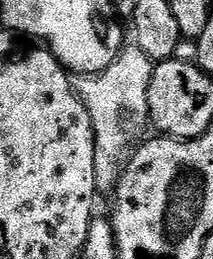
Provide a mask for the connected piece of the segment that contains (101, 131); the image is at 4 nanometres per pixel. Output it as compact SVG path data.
M135 45L125 46L120 56L105 71L96 75L82 75L75 80L76 94L90 113L94 125L94 181L97 192L115 192L124 167L132 158L132 134L149 126L148 90L154 64L146 53Z

